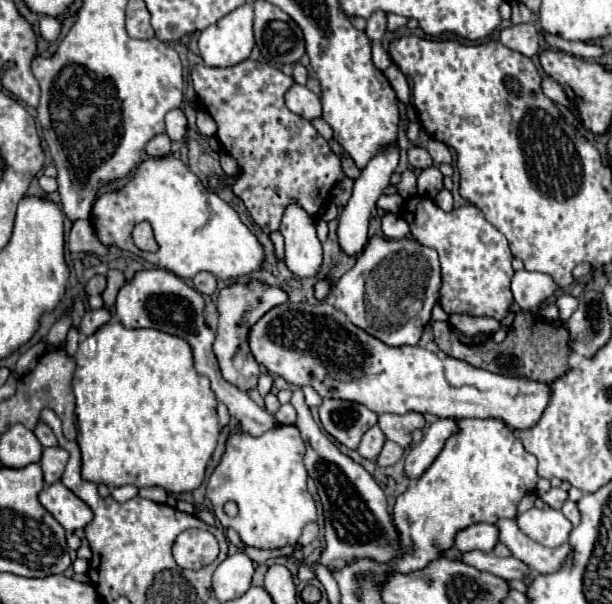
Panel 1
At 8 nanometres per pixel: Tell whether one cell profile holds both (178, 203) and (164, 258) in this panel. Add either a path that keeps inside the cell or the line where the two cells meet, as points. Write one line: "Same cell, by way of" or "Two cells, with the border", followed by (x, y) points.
Same cell, by way of (173, 231)

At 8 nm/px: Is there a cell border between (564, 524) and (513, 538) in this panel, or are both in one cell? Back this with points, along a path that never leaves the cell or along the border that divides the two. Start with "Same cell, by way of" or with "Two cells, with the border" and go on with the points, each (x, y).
Two cells, with the border (515, 519), (518, 528), (526, 536), (544, 546), (557, 548), (563, 543), (567, 543)

